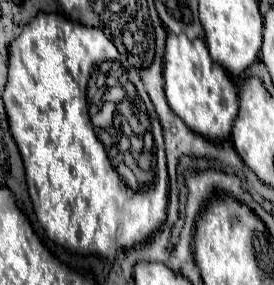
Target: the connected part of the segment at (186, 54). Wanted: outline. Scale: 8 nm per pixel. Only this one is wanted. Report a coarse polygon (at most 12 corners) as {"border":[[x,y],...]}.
{"border":[[168,34],[170,108],[196,134],[226,140],[238,94],[202,38]]}

